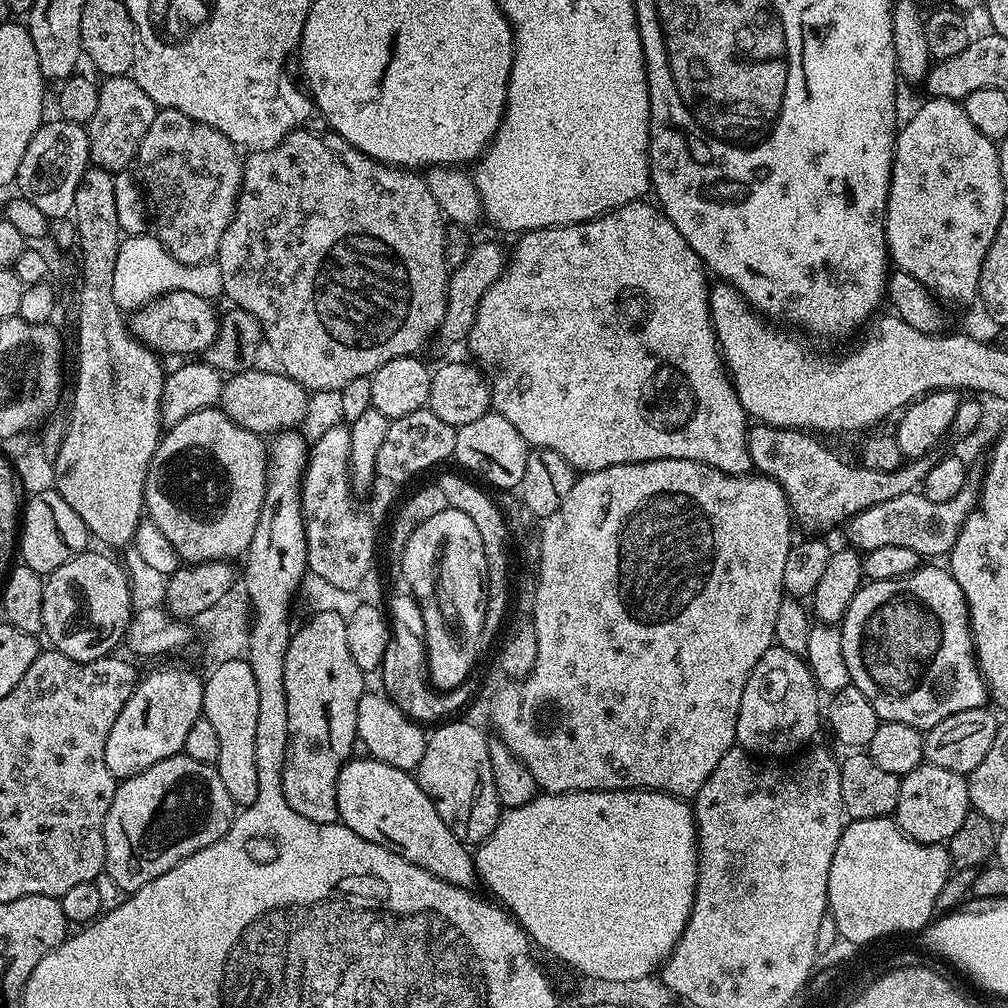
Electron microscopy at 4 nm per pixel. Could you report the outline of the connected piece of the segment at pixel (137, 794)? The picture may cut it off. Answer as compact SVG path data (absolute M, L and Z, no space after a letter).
M185 754L162 758L162 762L154 762L154 766L142 770L137 776L121 779L117 783L116 793L110 802L110 810L106 814L106 822L104 823L104 841L106 842L104 871L108 872L111 878L114 878L118 886L122 887L127 894L134 894L140 888L149 887L154 878L173 871L178 866L178 862L182 862L187 856L195 856L198 850L212 847L214 842L218 842L218 838L222 838L230 830L233 815L234 805L232 799L230 798L230 794L226 794L226 786L222 786L222 778L218 774L215 763L196 761Z

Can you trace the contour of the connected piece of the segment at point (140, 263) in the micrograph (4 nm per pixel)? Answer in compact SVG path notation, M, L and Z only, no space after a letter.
M152 234L138 236L125 235L120 241L118 262L114 262L114 302L122 310L142 308L152 300L164 296L167 292L186 290L190 294L219 297L223 293L220 267L214 262L206 264L183 264L168 253L164 243Z

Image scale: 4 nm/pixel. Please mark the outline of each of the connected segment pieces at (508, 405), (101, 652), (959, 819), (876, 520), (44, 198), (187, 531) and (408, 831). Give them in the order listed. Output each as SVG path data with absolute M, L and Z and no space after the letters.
M643 199L634 200L631 204L624 204L621 208L613 208L611 212L605 212L603 216L595 216L593 220L587 220L581 224L561 224L558 228L536 228L533 232L523 233L517 239L520 241L517 242L516 249L510 252L507 257L503 274L486 290L486 294L482 294L478 314L466 337L466 345L468 344L469 350L476 355L474 357L475 363L488 377L492 389L492 408L499 412L502 418L506 418L506 422L510 422L510 426L514 426L514 430L518 430L518 434L522 434L522 438L529 446L554 450L558 454L562 454L562 458L566 458L566 462L570 462L577 473L602 470L615 464L642 464L645 460L696 460L699 464L708 464L711 468L729 472L732 476L745 475L752 468L752 459L748 453L750 420L745 413L742 402L738 402L738 394L732 389L732 382L726 375L720 349L716 347L716 332L712 328L712 315L708 309L710 280L707 280L709 277L706 275L704 261L690 246L690 242L686 242L686 238L682 238L678 226L674 226L674 222L670 222L670 218L664 215L655 203L652 203L653 205L644 203Z
M85 550L80 552L77 556L71 556L66 563L62 566L58 566L58 570L47 573L44 580L44 597L42 598L42 618L44 619L43 635L49 636L52 639L51 647L55 651L66 654L66 658L74 658L78 662L90 662L91 660L97 660L103 656L115 653L116 647L121 647L124 639L124 631L128 628L128 623L132 620L132 589L128 583L128 573L123 567L120 568L111 560L108 556L103 556L100 552L92 552L93 550Z
M925 762L902 777L894 819L912 840L920 844L944 844L958 834L958 826L966 822L971 808L965 773Z
M972 472L969 473L963 488L944 503L930 502L921 491L917 490L868 507L867 510L854 516L850 522L852 536L857 541L854 542L864 550L871 550L878 546L900 545L924 556L927 554L947 555L952 550L954 542L957 541L966 518L976 508L983 485L983 473Z
M59 118L49 119L30 138L26 154L22 154L22 166L18 166L14 184L19 195L24 196L42 214L49 218L69 215L74 206L74 190L82 182L82 174L90 166L88 152L88 129L83 124L75 124Z
M209 406L198 410L194 414L186 414L177 424L171 425L161 435L160 445L156 447L156 452L152 456L152 462L148 467L148 477L144 487L144 504L146 507L147 519L153 520L158 528L162 530L171 544L180 555L181 561L189 564L201 564L207 560L228 560L232 556L243 557L247 553L250 542L254 538L254 530L258 526L260 511L264 505L264 495L268 485L268 454L269 449L263 444L261 437L257 433L246 430L228 417L219 407Z
M363 758L364 760L349 759L343 770L338 774L336 783L336 801L340 811L339 823L345 824L354 834L366 838L375 844L383 844L404 856L410 862L422 866L430 874L434 874L450 882L458 884L461 888L471 889L472 880L476 876L476 862L473 853L469 851L463 840L459 840L454 833L442 822L434 802L421 786L412 772L403 772L394 766Z

